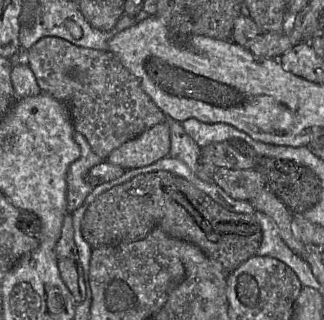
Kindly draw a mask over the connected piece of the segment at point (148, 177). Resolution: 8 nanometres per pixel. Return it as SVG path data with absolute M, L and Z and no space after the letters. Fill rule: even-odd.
M164 170L137 175L100 194L88 206L81 231L94 249L141 240L156 226L171 237L200 248L221 264L227 274L255 256L262 240L261 225L255 213L231 212L183 177Z

